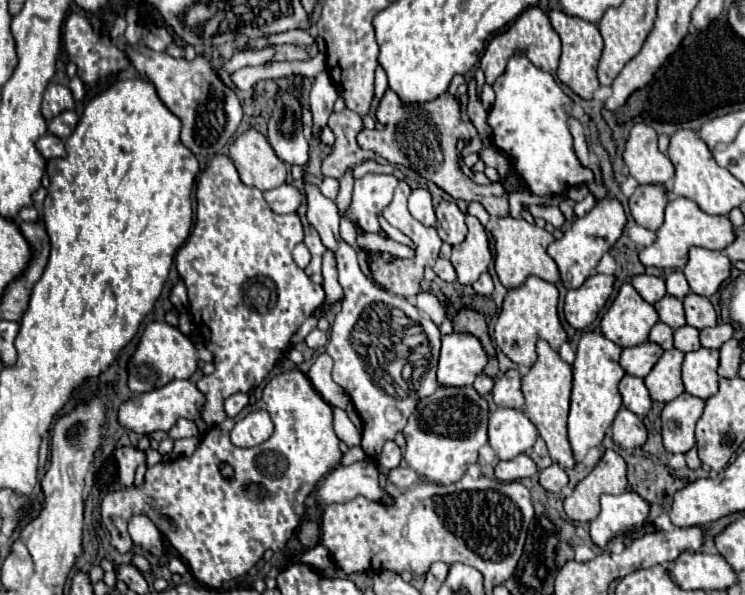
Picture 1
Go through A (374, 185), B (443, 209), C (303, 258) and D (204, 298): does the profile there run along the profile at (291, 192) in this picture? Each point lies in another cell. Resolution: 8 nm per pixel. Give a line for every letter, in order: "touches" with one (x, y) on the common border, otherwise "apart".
A: apart
B: apart
C: apart
D: touches (271, 209)

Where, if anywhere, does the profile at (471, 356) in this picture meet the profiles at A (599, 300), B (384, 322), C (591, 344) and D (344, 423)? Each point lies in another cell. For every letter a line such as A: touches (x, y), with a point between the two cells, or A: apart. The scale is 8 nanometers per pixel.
A: apart
B: touches (437, 362)
C: apart
D: apart

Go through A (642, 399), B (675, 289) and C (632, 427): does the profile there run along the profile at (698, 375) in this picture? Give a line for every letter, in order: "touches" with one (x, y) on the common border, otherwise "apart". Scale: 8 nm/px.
A: apart
B: apart
C: apart

